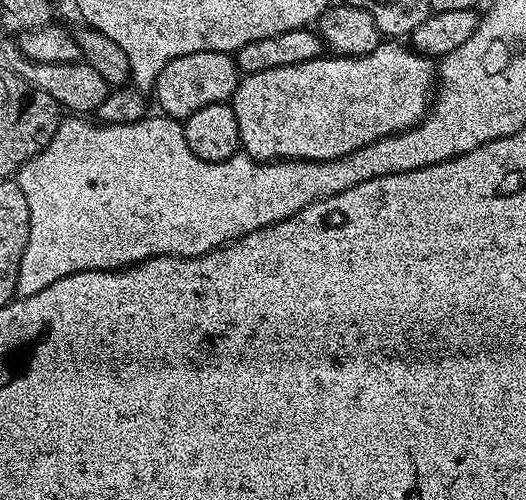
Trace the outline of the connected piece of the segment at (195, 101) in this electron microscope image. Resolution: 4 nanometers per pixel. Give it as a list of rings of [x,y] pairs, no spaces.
[[[202,50],[194,54],[182,54],[182,58],[166,62],[166,66],[162,66],[162,70],[156,76],[154,93],[156,92],[156,104],[160,107],[157,109],[163,115],[183,122],[194,110],[200,110],[202,106],[231,101],[241,79],[242,73],[229,53]]]

